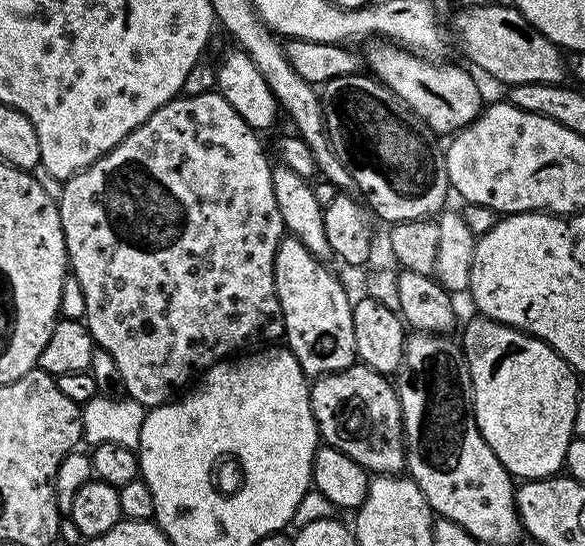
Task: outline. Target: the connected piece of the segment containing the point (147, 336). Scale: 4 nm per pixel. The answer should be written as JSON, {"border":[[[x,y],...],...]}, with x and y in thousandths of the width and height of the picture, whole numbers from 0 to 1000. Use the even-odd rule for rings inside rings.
{"border":[[[371,168],[326,172],[321,179],[308,176],[268,198],[268,205],[262,205],[248,227],[221,242],[221,249],[214,249],[200,271],[173,286],[137,319],[113,328],[106,335],[108,350],[97,355],[118,495],[138,520],[145,542],[149,606],[168,639],[193,652],[207,681],[215,727],[241,744],[279,744],[315,712],[311,707],[326,690],[332,694],[345,687],[359,670],[369,670],[417,637],[455,628],[450,626],[455,619],[485,617],[484,573],[470,540],[470,471],[474,454],[484,445],[487,423],[480,388],[474,381],[474,359],[467,359],[467,297],[456,291],[443,253],[444,247],[419,227],[419,220],[412,220],[412,212],[405,212],[405,205],[398,205],[398,198],[391,198],[388,185]]]}

